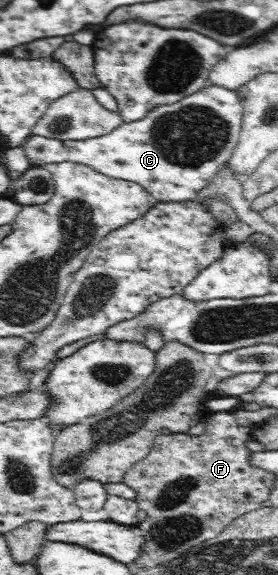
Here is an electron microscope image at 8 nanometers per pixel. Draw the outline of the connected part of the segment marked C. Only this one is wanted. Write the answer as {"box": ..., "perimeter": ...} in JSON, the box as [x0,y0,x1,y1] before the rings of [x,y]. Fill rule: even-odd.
{"box":[20,85,245,202],"perimeter":[[[207,85],[194,95],[186,96],[182,100],[172,104],[165,104],[161,107],[153,108],[153,110],[141,120],[135,122],[123,123],[121,127],[116,128],[113,132],[105,134],[104,136],[97,136],[93,139],[86,140],[56,140],[53,138],[46,138],[38,135],[28,135],[20,144],[24,151],[24,156],[27,158],[29,164],[32,167],[44,167],[46,164],[58,164],[62,161],[73,161],[74,164],[86,165],[90,168],[97,169],[102,174],[111,176],[112,178],[119,178],[120,180],[126,180],[140,184],[143,188],[146,188],[147,192],[150,192],[151,196],[155,197],[158,202],[189,202],[199,199],[199,193],[208,186],[213,176],[217,174],[217,168],[226,163],[230,156],[232,156],[234,148],[239,141],[240,131],[242,127],[242,116],[245,115],[245,110],[242,109],[241,100],[238,99],[238,94],[235,91],[223,88],[222,86]]]}

